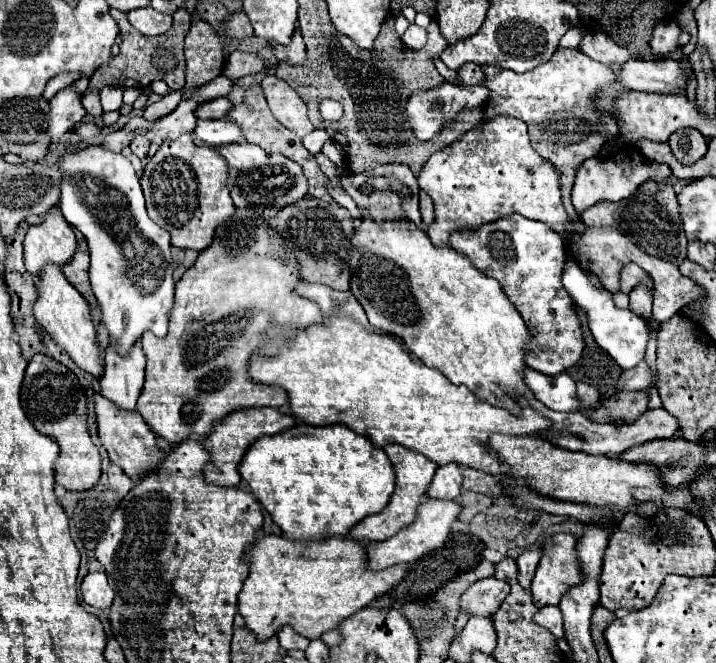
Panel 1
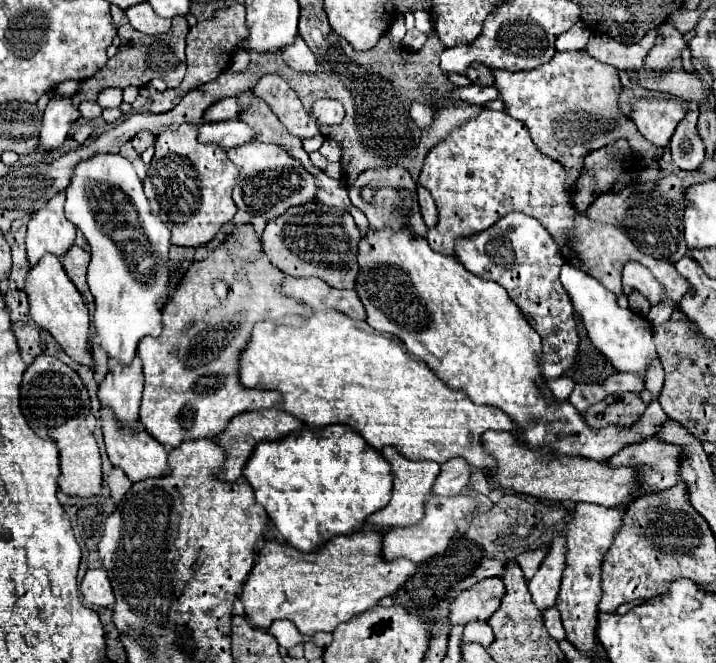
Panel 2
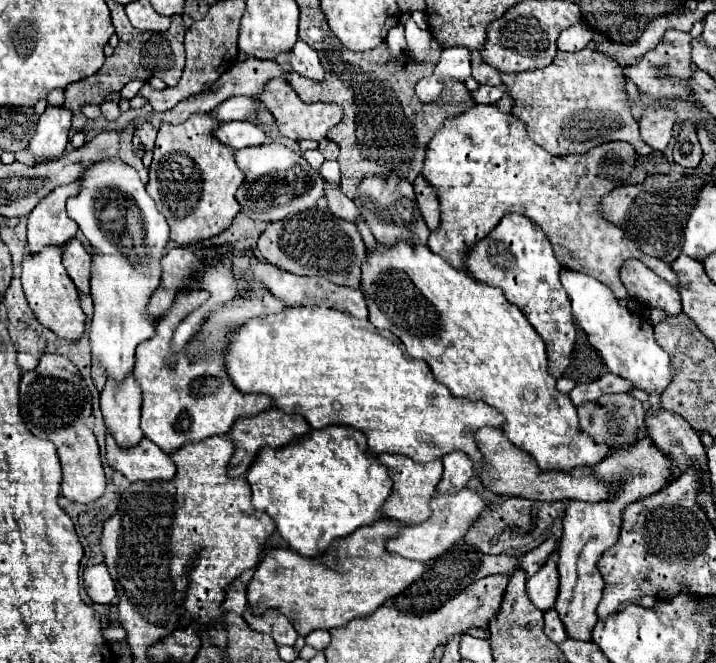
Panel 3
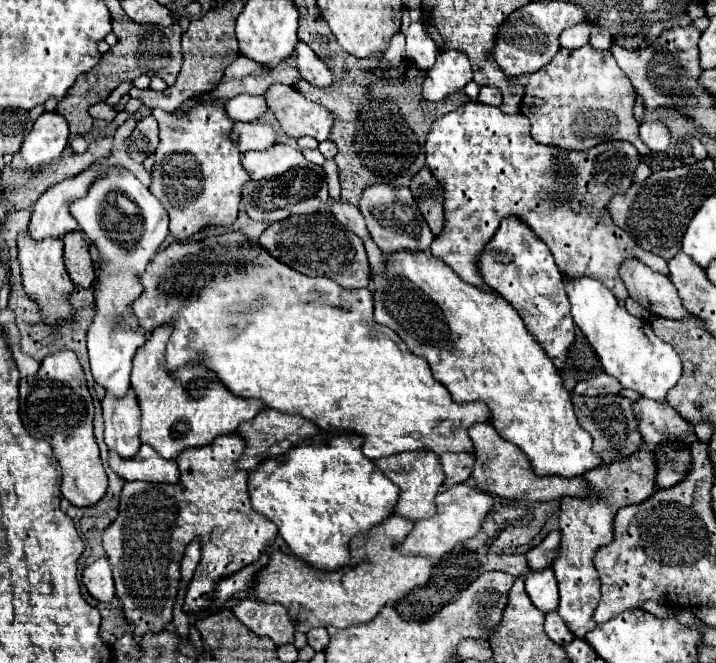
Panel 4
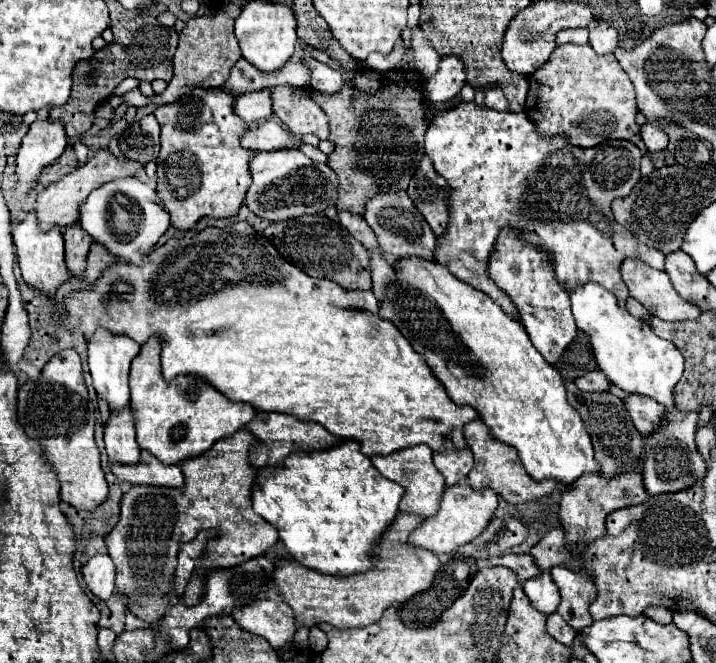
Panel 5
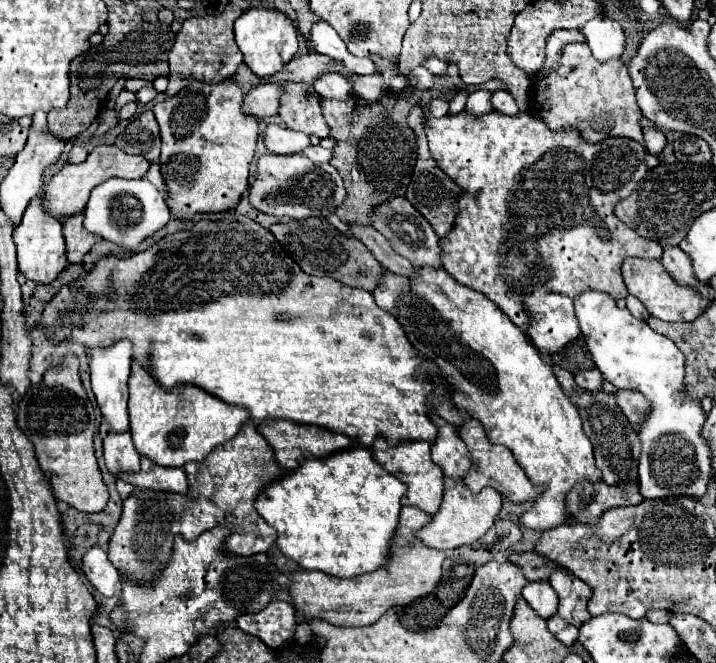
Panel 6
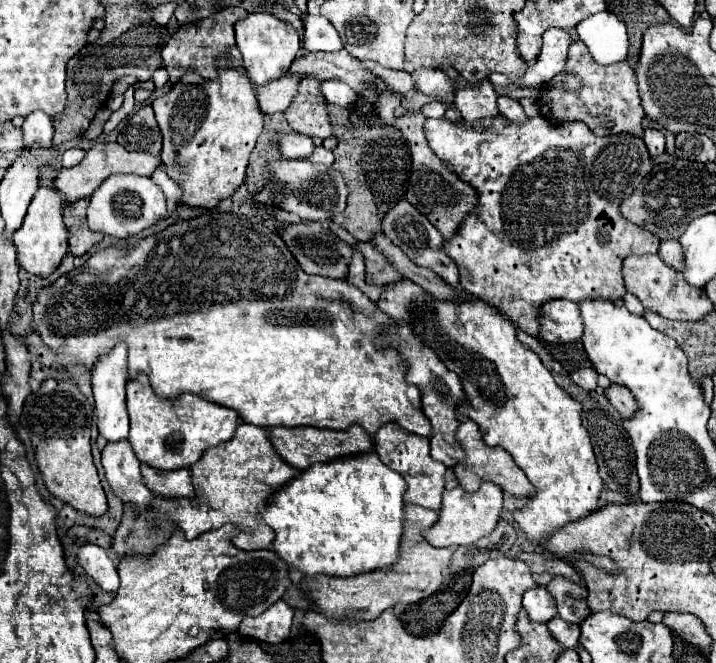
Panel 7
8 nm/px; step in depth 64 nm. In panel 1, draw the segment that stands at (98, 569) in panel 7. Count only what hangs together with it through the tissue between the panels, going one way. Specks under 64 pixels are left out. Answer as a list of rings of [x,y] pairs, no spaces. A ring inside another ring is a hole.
[[[90,572],[86,574],[86,578],[82,580],[82,598],[86,604],[100,608],[100,610],[108,610],[112,606],[112,598],[114,592],[108,586],[108,578],[104,572]]]

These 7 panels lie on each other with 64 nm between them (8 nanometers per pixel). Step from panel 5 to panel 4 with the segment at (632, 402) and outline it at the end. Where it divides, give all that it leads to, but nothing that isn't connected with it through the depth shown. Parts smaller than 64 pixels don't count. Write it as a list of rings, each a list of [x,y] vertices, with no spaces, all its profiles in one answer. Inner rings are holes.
[[[642,396],[634,402],[632,410],[638,420],[638,430],[644,442],[650,444],[650,448],[666,440],[682,440],[686,444],[692,444],[692,440],[696,440],[692,426],[682,416],[678,416],[670,404]]]

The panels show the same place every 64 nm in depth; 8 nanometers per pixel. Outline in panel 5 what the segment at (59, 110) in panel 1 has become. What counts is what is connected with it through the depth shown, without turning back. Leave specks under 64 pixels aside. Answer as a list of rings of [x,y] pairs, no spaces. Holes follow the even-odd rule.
[[[36,120],[30,126],[28,134],[24,136],[20,152],[16,154],[14,176],[18,180],[12,188],[12,196],[20,198],[20,196],[28,196],[28,194],[36,192],[40,172],[48,164],[52,164],[54,160],[60,158],[66,144],[68,144],[68,138],[66,138],[64,126],[60,122]]]

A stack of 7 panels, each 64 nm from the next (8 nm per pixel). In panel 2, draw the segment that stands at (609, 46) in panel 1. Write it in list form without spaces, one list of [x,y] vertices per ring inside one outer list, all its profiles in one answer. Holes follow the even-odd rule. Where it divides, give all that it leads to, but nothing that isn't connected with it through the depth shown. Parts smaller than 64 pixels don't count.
[[[658,26],[648,30],[640,42],[630,44],[630,46],[620,44],[620,42],[612,40],[610,36],[594,34],[594,36],[590,36],[586,50],[590,56],[598,58],[600,62],[616,66],[618,70],[632,70],[632,68],[638,70],[638,68],[642,68],[642,60],[644,60],[646,52],[654,46],[656,38],[658,38]]]

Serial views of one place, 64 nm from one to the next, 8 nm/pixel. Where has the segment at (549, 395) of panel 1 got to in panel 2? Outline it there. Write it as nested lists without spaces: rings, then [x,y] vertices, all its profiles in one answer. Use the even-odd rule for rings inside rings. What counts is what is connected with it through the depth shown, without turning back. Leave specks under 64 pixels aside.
[[[560,376],[556,380],[546,380],[544,384],[540,384],[540,388],[550,388],[558,400],[568,400],[568,396],[574,390],[574,382],[566,376]]]

